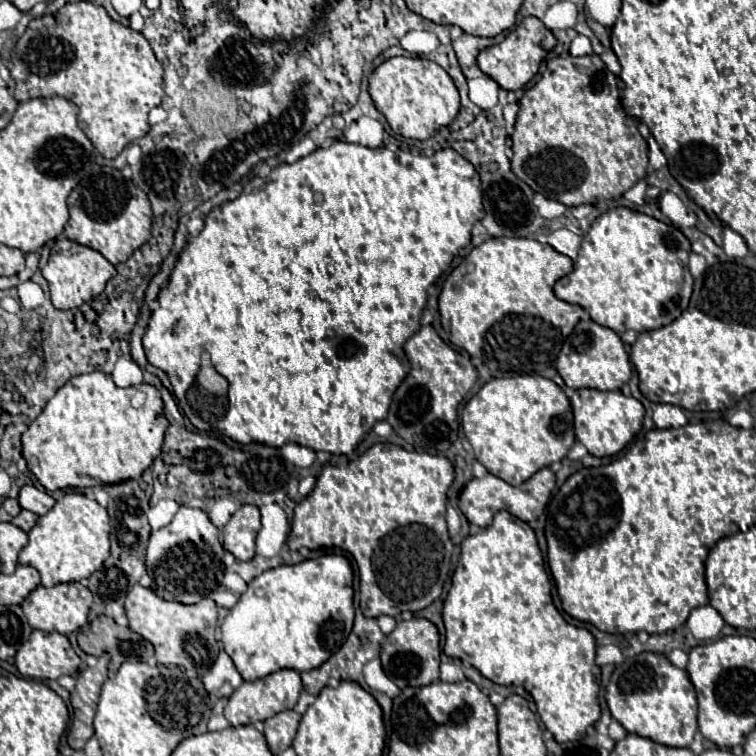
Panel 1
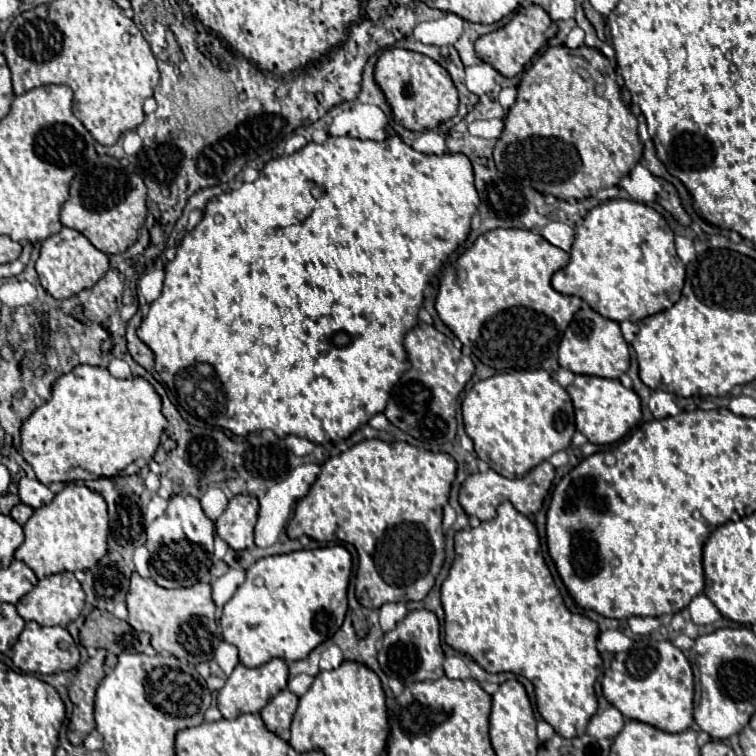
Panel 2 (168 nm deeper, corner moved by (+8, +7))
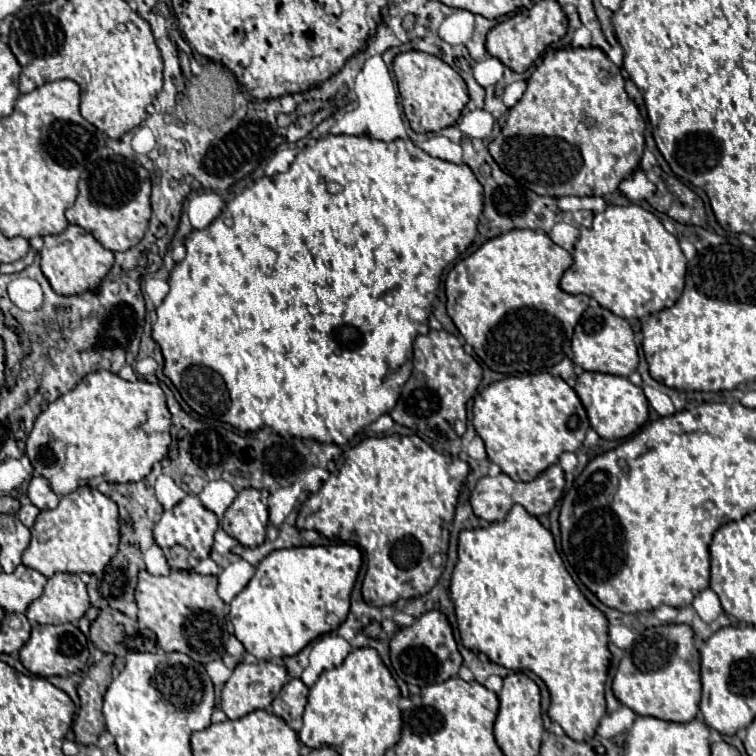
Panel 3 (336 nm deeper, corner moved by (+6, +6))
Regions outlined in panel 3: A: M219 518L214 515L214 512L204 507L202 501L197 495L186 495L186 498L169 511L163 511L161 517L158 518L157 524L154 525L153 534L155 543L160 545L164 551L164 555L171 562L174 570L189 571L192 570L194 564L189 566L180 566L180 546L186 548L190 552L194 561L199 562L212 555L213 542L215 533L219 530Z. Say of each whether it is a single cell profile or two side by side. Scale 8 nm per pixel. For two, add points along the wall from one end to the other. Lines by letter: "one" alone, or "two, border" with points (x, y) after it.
A: one

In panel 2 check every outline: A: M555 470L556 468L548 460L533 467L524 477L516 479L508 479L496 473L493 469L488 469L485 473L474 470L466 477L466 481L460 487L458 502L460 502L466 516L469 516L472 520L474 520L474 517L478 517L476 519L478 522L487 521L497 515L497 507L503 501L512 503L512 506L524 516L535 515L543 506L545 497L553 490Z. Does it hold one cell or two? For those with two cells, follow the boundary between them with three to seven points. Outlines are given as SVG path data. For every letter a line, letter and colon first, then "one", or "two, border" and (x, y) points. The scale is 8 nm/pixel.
A: one

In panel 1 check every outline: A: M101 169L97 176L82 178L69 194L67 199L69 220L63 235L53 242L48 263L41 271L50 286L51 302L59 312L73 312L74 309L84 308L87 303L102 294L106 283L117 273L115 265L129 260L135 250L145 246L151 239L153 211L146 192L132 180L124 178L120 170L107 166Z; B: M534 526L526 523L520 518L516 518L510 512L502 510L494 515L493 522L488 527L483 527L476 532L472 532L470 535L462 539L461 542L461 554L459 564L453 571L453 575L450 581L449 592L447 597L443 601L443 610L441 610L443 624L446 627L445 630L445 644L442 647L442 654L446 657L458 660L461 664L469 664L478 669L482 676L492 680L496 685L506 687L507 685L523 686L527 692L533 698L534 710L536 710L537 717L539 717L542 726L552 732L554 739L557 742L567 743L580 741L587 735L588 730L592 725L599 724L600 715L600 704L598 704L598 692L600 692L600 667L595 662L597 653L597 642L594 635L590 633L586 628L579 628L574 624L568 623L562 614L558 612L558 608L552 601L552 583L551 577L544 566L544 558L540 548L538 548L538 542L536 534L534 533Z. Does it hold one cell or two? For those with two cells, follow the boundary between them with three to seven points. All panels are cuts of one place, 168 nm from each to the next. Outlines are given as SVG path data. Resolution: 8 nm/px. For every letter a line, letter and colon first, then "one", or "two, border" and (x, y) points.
A: two, border (63, 235), (96, 249), (114, 265)
B: one

